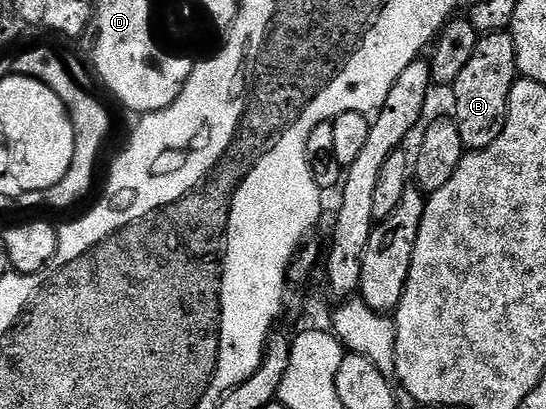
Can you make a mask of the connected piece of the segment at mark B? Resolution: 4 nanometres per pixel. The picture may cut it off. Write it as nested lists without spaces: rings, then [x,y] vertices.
[[[497,31],[494,35],[483,35],[476,45],[476,53],[460,77],[452,84],[454,112],[452,118],[460,129],[460,141],[467,152],[483,151],[500,137],[508,113],[508,101],[519,78],[516,49],[513,35]]]

